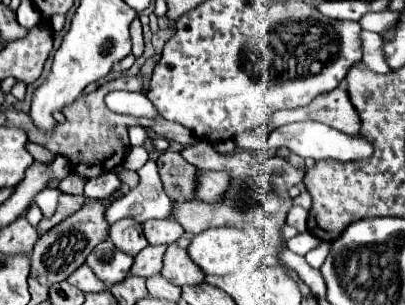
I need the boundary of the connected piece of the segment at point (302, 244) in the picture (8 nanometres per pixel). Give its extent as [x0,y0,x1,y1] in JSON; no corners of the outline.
[287,231,319,255]

